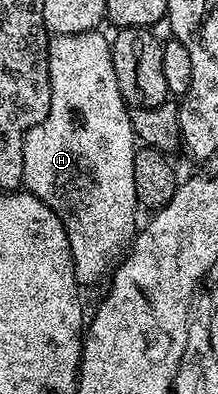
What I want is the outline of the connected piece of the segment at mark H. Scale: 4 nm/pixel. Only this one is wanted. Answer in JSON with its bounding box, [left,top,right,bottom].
[23,30,139,286]

